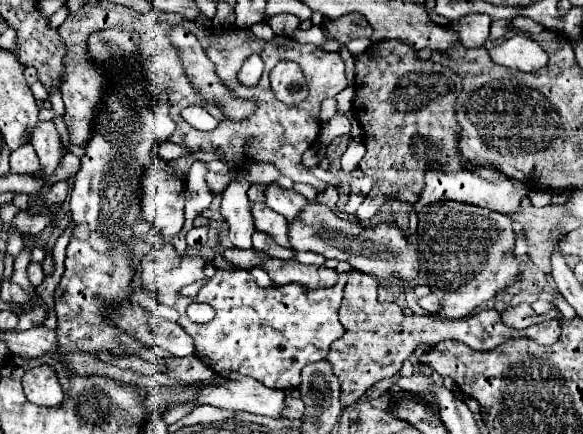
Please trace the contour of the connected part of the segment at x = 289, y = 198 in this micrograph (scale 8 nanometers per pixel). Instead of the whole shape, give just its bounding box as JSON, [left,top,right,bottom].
[264,182,306,220]

